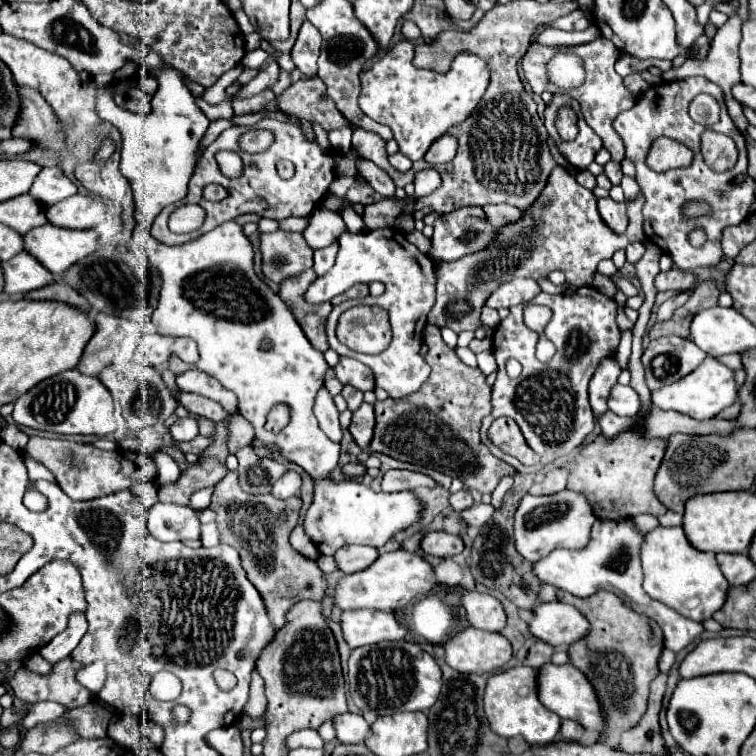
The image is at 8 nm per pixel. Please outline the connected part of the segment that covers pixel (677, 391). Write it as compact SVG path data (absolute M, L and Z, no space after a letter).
M706 356L706 360L694 372L684 376L682 380L652 392L652 402L658 408L682 412L682 414L692 416L694 420L714 418L724 408L732 406L736 402L736 398L738 398L738 388L736 388L736 380L734 380L734 370L724 366L720 360L716 360L712 356Z

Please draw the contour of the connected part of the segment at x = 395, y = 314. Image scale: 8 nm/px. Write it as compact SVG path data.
M394 228L366 230L360 234L346 232L340 236L338 244L340 244L340 250L338 250L336 264L308 288L306 300L318 304L318 302L332 300L334 296L346 292L356 282L372 282L372 280L382 282L386 286L386 292L380 298L376 298L376 304L380 304L382 308L386 308L390 312L390 322L392 322L392 332L394 332L390 346L382 354L366 356L366 354L352 352L350 348L340 344L336 338L338 316L346 308L352 308L352 304L368 304L368 300L342 302L340 306L336 306L328 318L326 332L328 332L328 342L330 342L332 350L336 350L342 356L356 358L362 364L370 366L374 372L376 386L384 388L390 398L404 398L410 392L416 392L430 374L430 366L420 356L420 346L422 346L422 332L426 326L426 316L428 316L430 308L434 306L434 296L436 296L434 262L426 254L422 254L416 246L412 246L404 238L402 232L398 232Z

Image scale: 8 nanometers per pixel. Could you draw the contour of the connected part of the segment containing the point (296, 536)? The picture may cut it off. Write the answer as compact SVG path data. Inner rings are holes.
M296 526L296 528L294 528L294 532L292 532L292 536L290 536L290 544L292 544L300 554L304 554L304 556L308 556L308 558L312 558L312 560L316 560L316 558L320 556L316 544L314 544L310 538L306 538L304 526Z

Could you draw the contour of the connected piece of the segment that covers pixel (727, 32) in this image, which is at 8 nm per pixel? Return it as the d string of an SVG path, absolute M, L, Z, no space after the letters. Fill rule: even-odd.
M730 16L728 22L718 28L710 54L704 60L688 58L679 68L663 72L663 80L672 82L690 78L690 76L706 76L708 80L718 84L726 92L726 96L731 95L732 86L740 82L740 72L738 72L740 26L742 26L742 20L738 16Z

